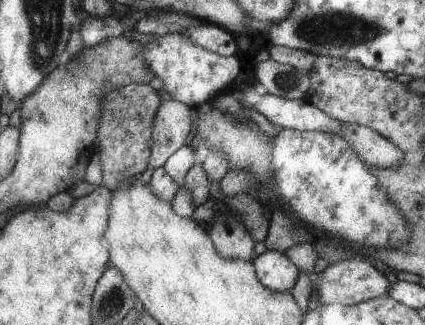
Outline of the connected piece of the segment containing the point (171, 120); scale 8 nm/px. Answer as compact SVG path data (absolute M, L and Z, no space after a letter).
M163 101L154 117L151 157L148 167L163 167L164 163L186 145L192 131L194 109L180 101Z

